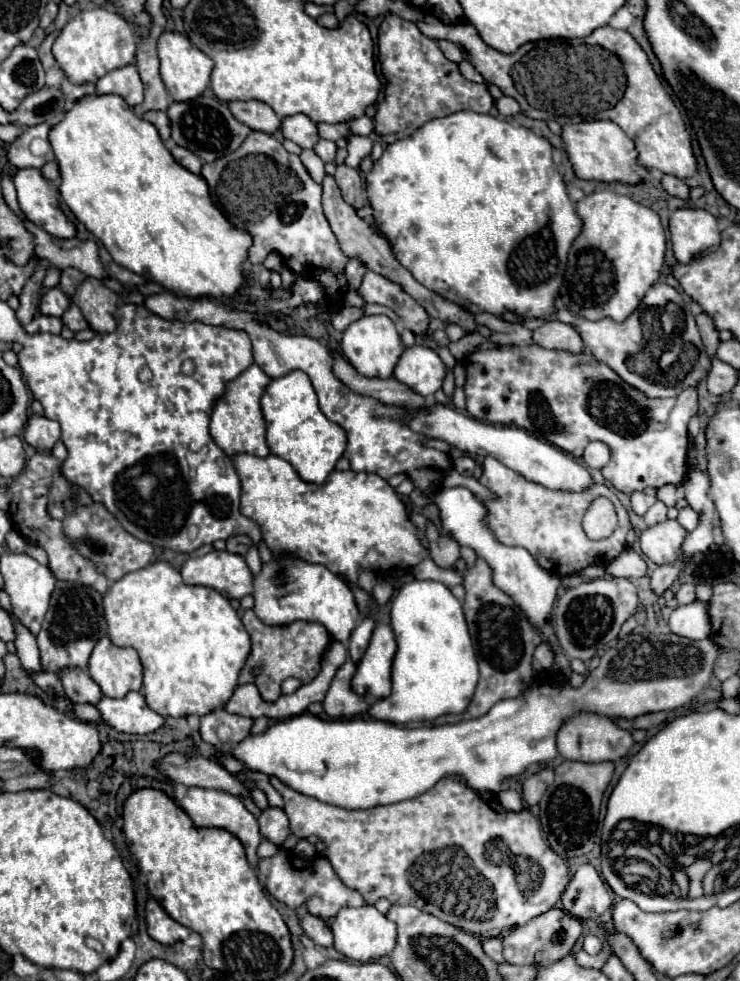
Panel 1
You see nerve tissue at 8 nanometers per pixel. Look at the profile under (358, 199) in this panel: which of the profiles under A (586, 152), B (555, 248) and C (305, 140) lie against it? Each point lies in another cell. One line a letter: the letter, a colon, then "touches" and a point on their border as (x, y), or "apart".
A: apart
B: touches (366, 193)
C: apart

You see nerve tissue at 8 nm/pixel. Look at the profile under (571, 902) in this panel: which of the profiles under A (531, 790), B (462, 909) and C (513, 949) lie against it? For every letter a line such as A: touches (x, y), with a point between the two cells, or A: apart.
A: apart
B: touches (565, 887)
C: touches (569, 914)

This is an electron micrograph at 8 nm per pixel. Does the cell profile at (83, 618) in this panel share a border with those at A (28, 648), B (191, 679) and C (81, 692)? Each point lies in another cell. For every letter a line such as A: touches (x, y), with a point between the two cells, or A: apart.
A: touches (39, 653)
B: touches (103, 615)
C: touches (71, 666)

